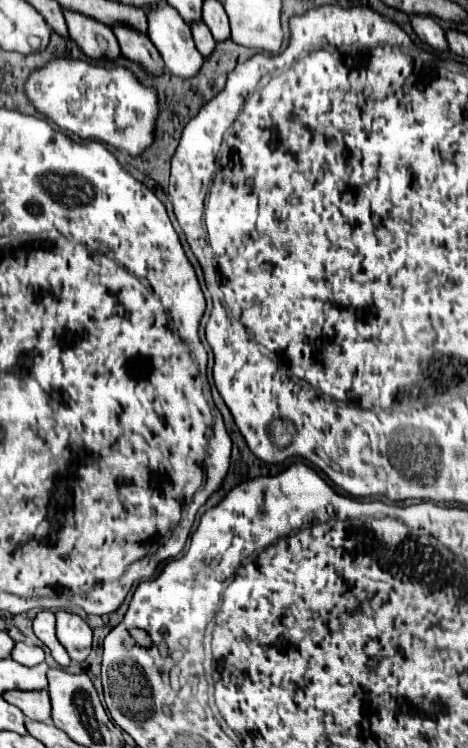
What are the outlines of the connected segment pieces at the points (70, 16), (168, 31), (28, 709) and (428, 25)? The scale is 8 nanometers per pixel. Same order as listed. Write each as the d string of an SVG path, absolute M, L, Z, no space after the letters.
M64 10L64 18L70 30L70 38L78 44L78 48L92 60L110 60L116 62L120 58L120 46L112 30L108 30L104 24Z
M158 4L146 14L150 24L150 40L158 48L170 74L182 80L198 76L204 58L196 50L190 26L184 24L180 14L168 4Z
M36 690L36 692L4 692L2 696L6 702L14 704L24 712L26 718L36 720L36 722L50 722L52 718L52 708L50 708L50 698L46 690Z
M412 16L412 28L416 32L416 36L428 44L430 48L438 50L438 52L448 52L448 40L446 40L446 32L444 28L428 16Z

